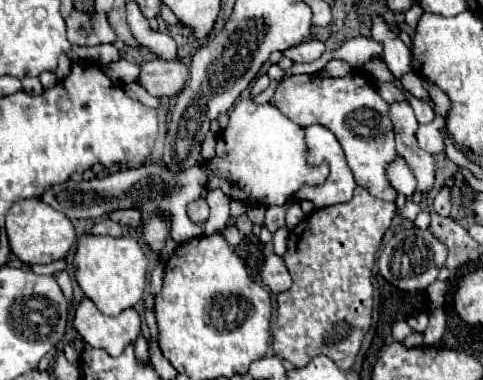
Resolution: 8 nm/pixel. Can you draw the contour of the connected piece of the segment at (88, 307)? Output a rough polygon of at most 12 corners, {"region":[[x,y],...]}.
{"region":[[89,298],[75,312],[75,328],[89,346],[119,356],[139,338],[133,308],[113,318]]}

